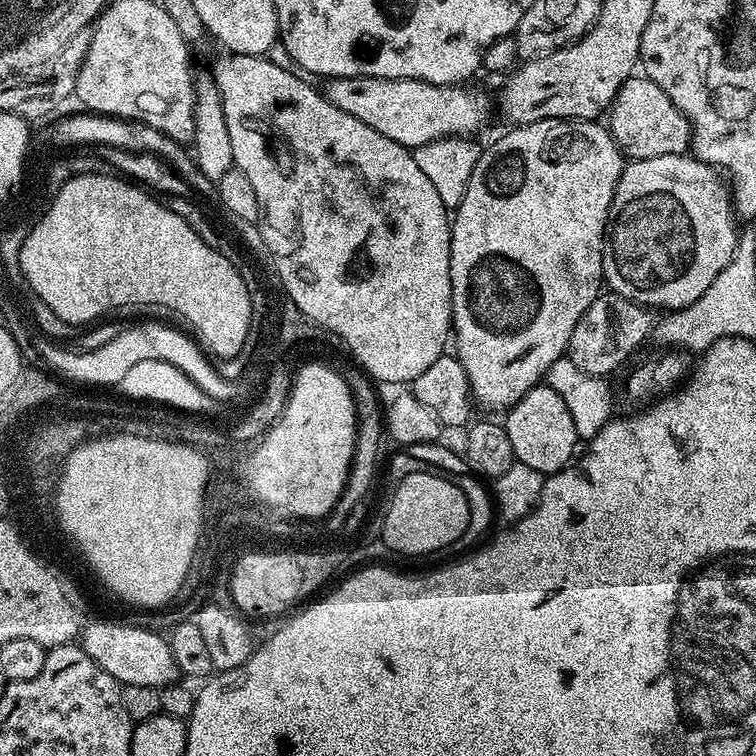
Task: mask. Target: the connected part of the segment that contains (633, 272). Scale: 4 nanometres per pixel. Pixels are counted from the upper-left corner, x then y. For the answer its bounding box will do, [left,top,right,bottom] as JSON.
[604,155,738,310]

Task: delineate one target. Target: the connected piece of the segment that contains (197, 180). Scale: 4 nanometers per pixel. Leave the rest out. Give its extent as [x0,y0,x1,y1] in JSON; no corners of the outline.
[52,114,217,197]

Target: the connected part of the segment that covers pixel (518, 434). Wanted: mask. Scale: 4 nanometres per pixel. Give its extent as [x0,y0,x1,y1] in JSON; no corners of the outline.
[502,386,578,474]

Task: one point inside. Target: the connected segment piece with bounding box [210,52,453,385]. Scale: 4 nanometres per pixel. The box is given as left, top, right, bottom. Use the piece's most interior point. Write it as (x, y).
(362, 245)

